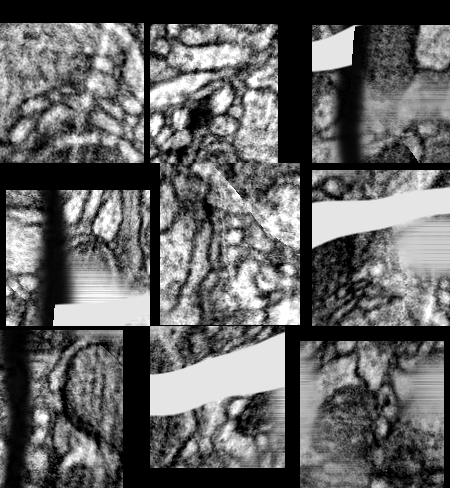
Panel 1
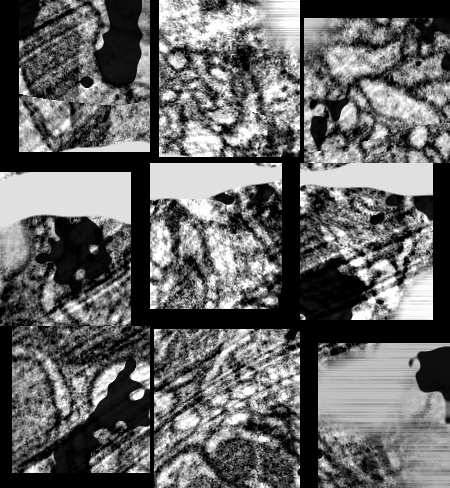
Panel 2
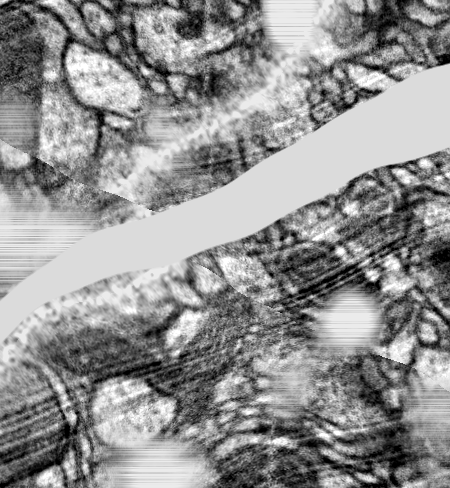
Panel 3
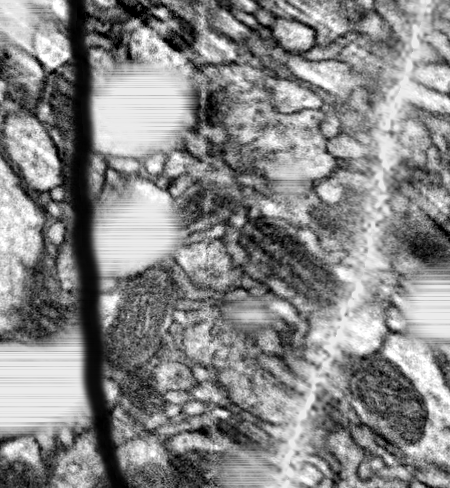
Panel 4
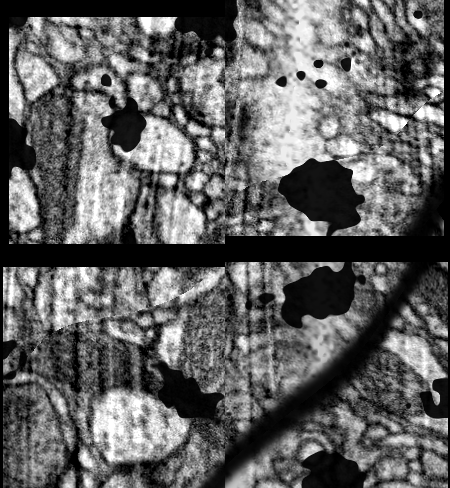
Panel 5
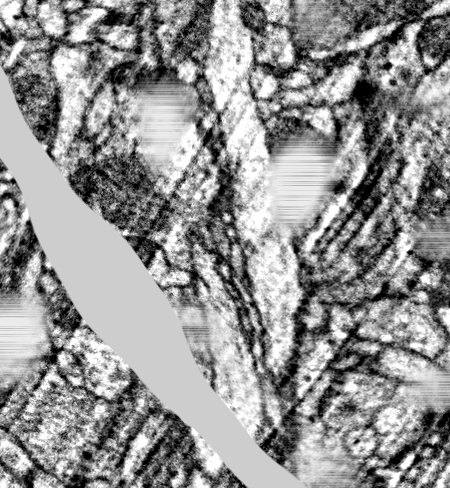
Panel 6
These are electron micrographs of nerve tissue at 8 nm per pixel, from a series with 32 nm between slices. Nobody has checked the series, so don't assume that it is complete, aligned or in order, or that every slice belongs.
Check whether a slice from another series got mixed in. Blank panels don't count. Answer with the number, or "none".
6

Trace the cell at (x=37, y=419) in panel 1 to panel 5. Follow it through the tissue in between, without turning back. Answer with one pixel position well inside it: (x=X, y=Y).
(x=83, y=456)

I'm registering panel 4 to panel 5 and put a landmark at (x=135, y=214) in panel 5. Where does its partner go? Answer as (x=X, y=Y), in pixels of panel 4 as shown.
(x=102, y=193)

